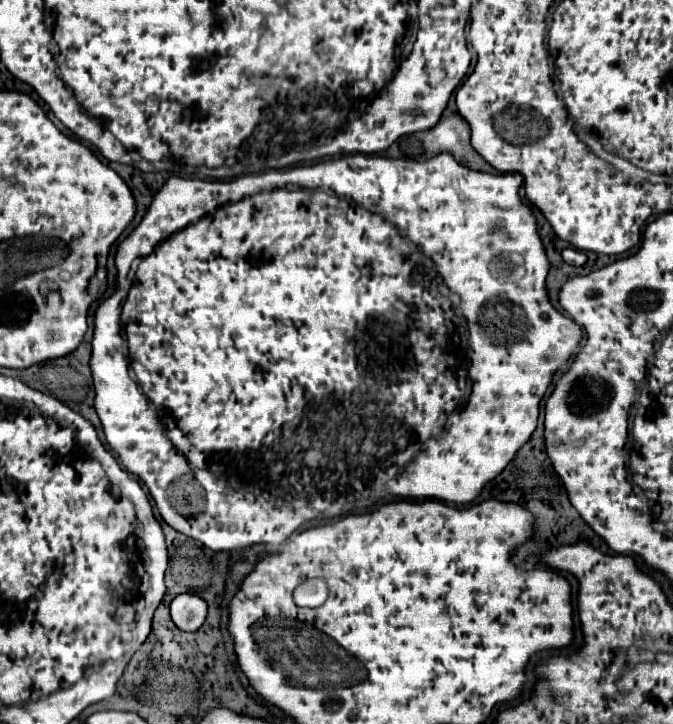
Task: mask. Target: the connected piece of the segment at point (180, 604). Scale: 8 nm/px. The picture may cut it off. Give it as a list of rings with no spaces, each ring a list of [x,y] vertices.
[[[191,593],[177,595],[171,601],[171,619],[181,631],[197,631],[207,615],[207,603]]]

